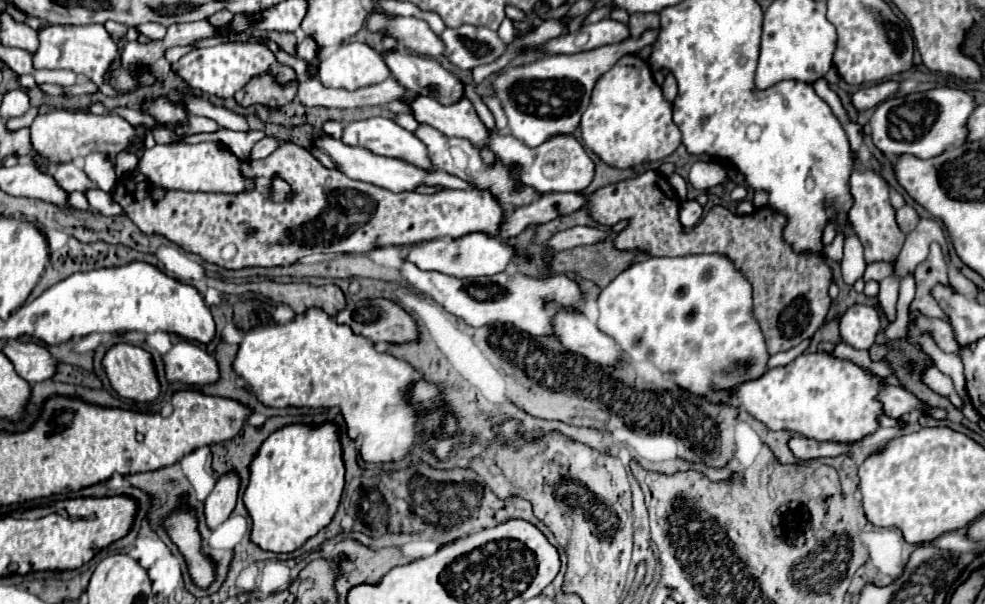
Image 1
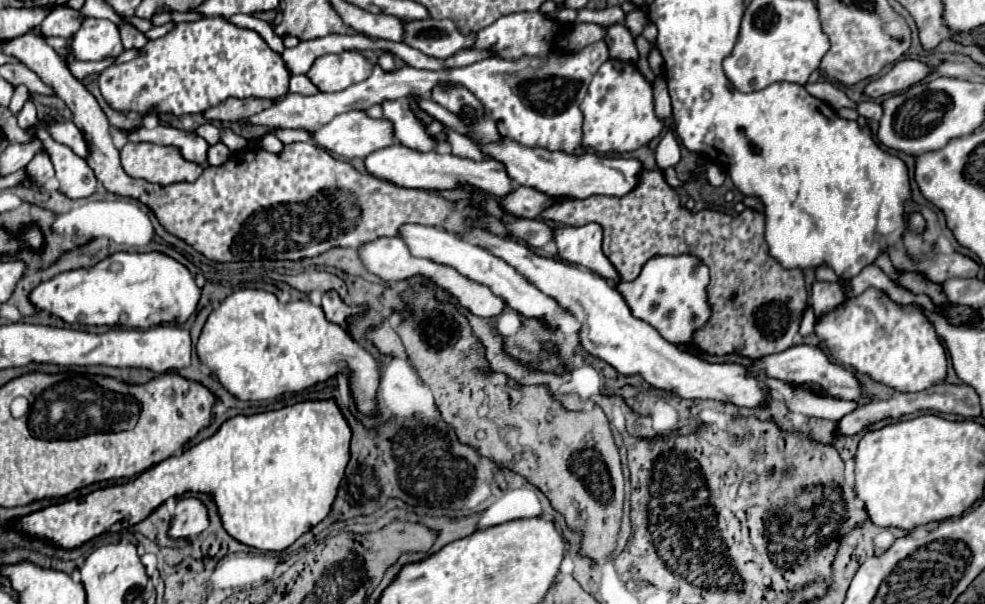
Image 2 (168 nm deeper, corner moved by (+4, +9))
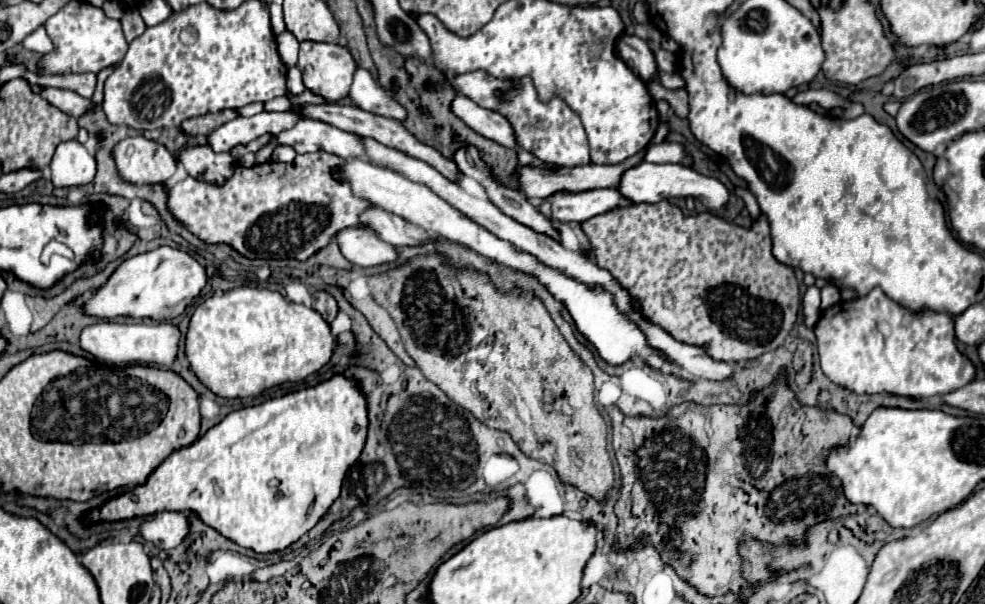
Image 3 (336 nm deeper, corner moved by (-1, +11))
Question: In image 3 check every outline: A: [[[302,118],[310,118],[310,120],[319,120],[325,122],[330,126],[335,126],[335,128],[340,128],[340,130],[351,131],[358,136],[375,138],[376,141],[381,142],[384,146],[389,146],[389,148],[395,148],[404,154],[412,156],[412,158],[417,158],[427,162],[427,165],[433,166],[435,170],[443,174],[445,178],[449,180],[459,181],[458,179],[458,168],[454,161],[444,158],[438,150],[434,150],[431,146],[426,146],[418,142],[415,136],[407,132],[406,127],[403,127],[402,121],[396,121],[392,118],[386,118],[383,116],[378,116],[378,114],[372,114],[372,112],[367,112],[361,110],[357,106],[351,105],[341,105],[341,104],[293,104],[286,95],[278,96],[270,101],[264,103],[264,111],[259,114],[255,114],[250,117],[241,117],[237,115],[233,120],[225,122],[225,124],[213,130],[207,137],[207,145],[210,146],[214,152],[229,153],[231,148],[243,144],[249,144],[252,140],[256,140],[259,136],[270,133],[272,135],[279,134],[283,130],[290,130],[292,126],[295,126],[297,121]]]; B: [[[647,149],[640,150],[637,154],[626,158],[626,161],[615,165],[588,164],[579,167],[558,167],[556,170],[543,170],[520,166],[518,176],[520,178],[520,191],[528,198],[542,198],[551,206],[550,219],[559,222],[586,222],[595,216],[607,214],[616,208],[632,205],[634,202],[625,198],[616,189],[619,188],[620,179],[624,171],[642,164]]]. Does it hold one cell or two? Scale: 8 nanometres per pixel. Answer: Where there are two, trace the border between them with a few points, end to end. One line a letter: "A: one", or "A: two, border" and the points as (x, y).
A: two, border (264, 111), (286, 111), (295, 108), (302, 117)
B: two, border (615, 189), (597, 188), (576, 191), (574, 193), (563, 190), (554, 193), (547, 200)

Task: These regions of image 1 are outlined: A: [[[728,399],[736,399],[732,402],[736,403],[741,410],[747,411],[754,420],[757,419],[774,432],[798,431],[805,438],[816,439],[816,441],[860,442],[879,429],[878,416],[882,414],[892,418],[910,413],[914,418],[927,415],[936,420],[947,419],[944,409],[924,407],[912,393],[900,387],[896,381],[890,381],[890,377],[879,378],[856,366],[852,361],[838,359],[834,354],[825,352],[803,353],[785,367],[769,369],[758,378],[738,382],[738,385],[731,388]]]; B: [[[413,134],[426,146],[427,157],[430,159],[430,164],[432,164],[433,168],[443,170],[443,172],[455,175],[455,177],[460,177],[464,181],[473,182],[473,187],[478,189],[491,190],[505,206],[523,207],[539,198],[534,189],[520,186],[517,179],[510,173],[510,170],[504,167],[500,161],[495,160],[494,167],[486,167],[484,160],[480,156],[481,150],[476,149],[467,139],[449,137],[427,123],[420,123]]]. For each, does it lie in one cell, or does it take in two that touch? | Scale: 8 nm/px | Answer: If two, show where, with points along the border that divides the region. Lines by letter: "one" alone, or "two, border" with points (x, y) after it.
A: two, border (881, 378), (882, 384), (875, 395), (875, 399), (881, 405), (883, 413)
B: one

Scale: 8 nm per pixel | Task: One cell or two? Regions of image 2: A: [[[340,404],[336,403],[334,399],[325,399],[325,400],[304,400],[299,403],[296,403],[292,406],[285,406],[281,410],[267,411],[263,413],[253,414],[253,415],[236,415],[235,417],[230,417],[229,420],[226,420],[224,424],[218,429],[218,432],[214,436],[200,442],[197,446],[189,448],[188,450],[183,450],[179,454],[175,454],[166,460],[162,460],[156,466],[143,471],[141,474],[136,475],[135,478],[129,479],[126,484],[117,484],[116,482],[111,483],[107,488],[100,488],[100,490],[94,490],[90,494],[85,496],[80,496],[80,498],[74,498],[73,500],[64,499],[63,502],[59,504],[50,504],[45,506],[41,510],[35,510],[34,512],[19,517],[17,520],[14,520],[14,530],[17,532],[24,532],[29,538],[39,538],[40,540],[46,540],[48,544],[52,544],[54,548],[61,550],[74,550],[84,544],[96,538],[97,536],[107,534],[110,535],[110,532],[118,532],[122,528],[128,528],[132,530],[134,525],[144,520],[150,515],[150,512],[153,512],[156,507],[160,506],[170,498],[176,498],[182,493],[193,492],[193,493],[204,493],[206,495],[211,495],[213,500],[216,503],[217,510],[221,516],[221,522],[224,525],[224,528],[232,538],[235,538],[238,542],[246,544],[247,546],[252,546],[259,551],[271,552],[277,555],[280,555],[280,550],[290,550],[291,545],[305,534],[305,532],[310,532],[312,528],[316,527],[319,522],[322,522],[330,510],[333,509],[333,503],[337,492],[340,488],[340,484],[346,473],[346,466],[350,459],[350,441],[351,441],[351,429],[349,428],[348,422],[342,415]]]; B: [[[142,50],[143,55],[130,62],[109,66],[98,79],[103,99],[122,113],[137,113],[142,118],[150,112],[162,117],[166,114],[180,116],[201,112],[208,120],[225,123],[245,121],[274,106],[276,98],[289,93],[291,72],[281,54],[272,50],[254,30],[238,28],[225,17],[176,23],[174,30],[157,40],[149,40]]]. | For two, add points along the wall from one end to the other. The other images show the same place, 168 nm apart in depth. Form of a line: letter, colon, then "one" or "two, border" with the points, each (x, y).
A: one
B: two, border (274, 99), (254, 96), (246, 96), (244, 98), (231, 96), (202, 112)

